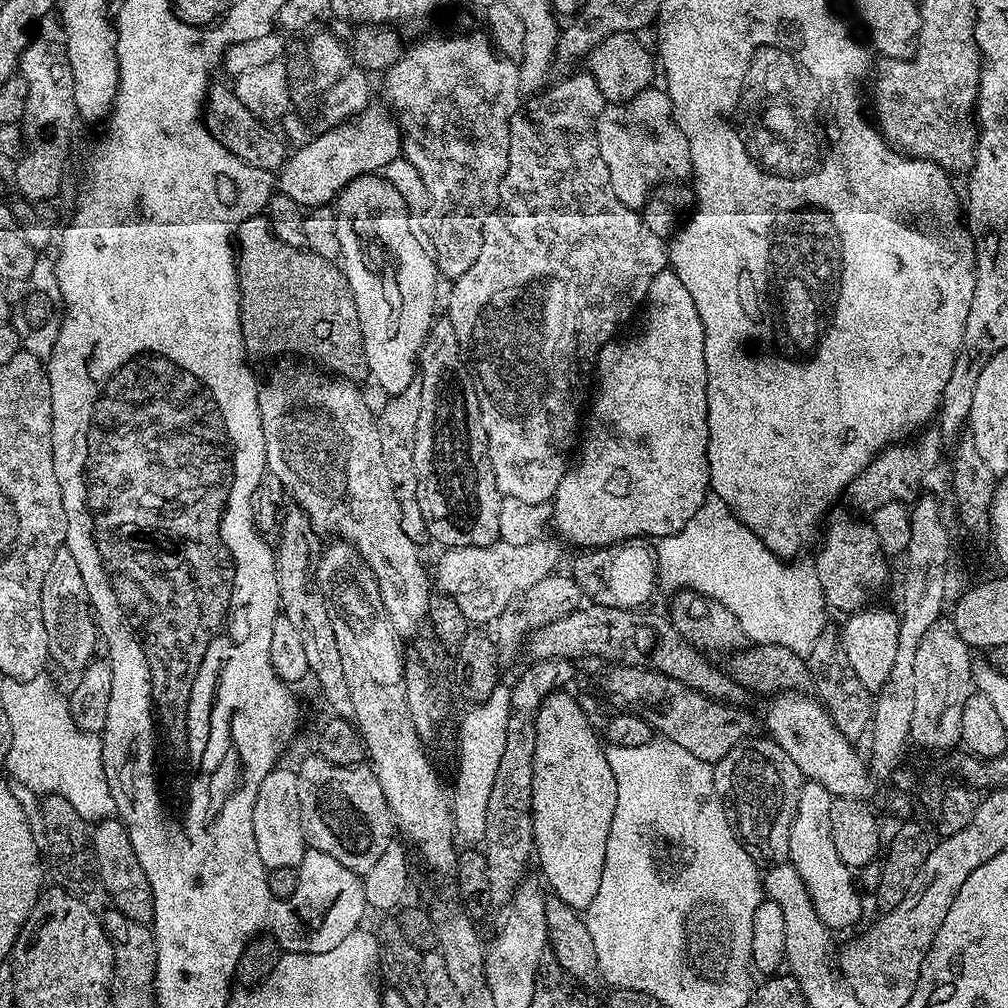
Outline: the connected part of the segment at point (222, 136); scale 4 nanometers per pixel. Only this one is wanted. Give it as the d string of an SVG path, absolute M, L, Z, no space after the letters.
M218 81L211 83L208 88L208 94L205 97L204 121L213 137L220 144L226 146L232 154L242 158L248 165L256 169L266 171L277 170L288 160L288 149L286 150L283 137L271 129L265 121L250 114L250 110L242 105L235 94L235 91Z

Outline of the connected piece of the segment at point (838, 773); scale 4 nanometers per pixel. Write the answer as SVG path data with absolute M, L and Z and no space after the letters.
M781 692L769 700L772 701L764 712L764 720L762 716L763 727L765 724L767 735L775 744L782 746L782 750L786 750L804 780L826 786L834 798L868 798L872 792L873 773L865 757L856 753L857 745L839 732L820 700L803 692Z

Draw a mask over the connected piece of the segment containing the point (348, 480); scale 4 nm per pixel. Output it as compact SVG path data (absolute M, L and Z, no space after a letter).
M280 358L268 372L268 377L257 387L258 418L262 420L262 438L266 446L267 471L282 482L285 493L294 499L295 507L310 518L317 533L329 532L332 538L354 545L366 566L378 582L386 614L394 622L401 637L408 638L411 632L425 623L430 595L430 572L420 561L421 549L413 540L406 538L406 530L400 523L398 498L394 498L394 485L382 462L382 446L378 446L377 417L374 408L364 401L353 381L333 378L315 367L292 358Z

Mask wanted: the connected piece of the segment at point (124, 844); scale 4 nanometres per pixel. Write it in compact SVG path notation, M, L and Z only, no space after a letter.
M119 818L97 820L91 829L91 834L92 853L100 871L100 881L106 886L109 901L114 905L115 911L121 912L126 918L139 924L151 925L154 898L150 882L146 882L146 874L134 854L134 846L130 846L130 834L123 820Z

